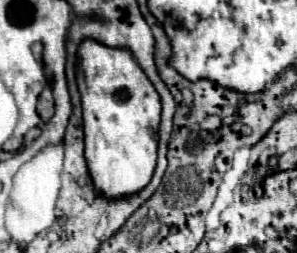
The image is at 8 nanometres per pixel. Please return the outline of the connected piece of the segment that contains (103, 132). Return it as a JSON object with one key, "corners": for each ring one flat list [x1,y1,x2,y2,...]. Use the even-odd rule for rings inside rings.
{"corners":[[82,40,76,52,76,82,82,98,86,160,90,178,106,198,142,190,156,166,160,100,128,48,110,48,98,40]]}

